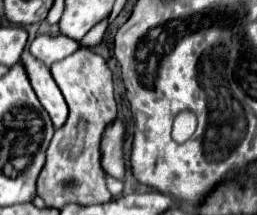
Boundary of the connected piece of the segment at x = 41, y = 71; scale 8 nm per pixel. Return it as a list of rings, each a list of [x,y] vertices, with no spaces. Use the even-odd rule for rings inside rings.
[[[28,50],[22,52],[20,62],[22,62],[22,66],[24,66],[24,70],[32,82],[32,88],[34,88],[40,104],[50,114],[54,128],[64,126],[64,122],[68,118],[68,106],[66,106],[64,96],[60,94],[58,84],[54,82],[52,74],[50,74],[50,68],[44,62],[36,60]]]

